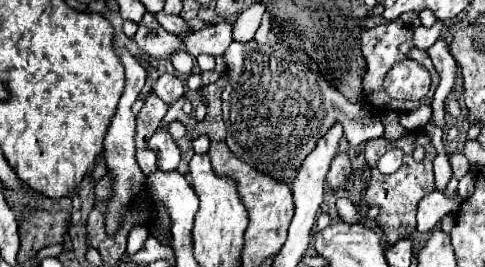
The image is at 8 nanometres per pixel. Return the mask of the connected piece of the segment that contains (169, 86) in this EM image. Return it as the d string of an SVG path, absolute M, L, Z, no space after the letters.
M160 75L156 85L154 85L154 93L166 103L166 105L174 105L182 93L184 93L184 85L176 75Z

